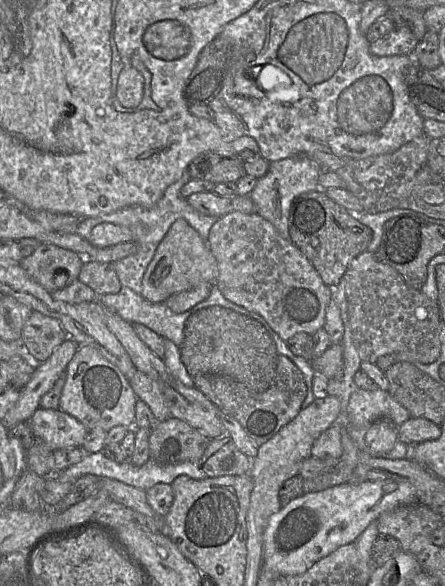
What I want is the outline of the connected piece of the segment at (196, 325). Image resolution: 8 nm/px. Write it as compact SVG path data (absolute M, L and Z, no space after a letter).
M209 306L194 312L186 321L180 356L191 377L227 376L251 390L264 392L275 377L279 353L273 338L257 320L229 308Z

